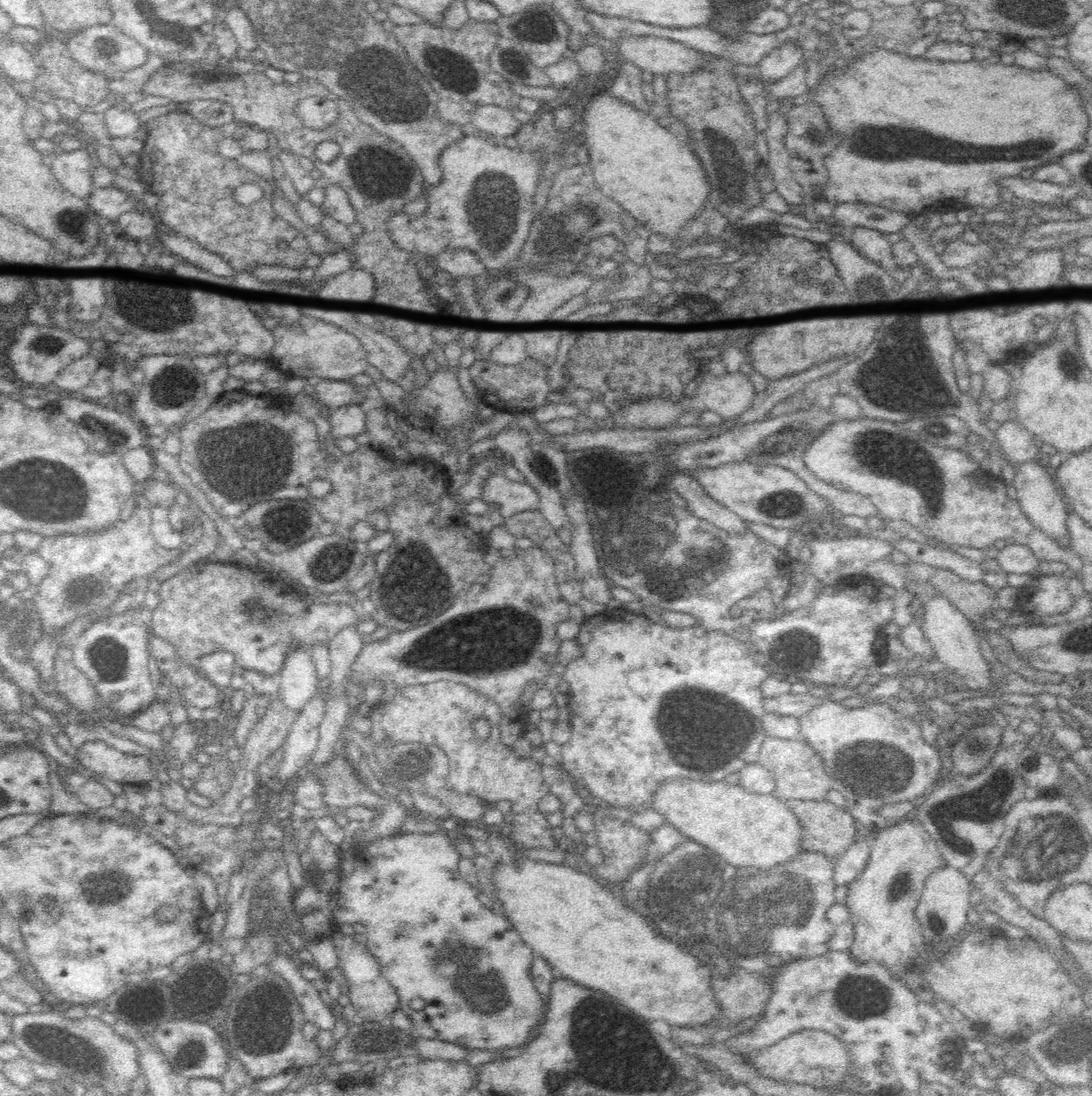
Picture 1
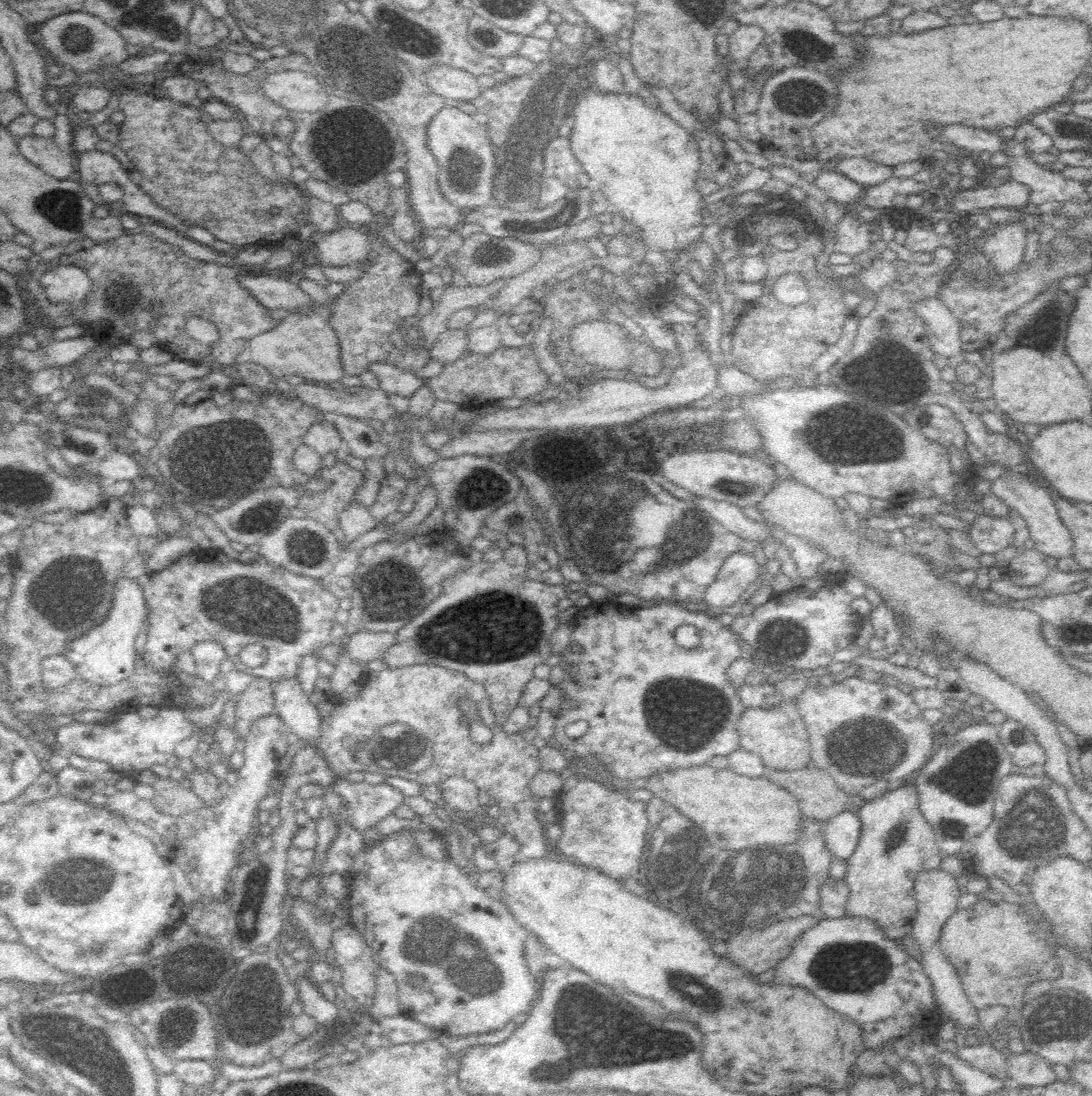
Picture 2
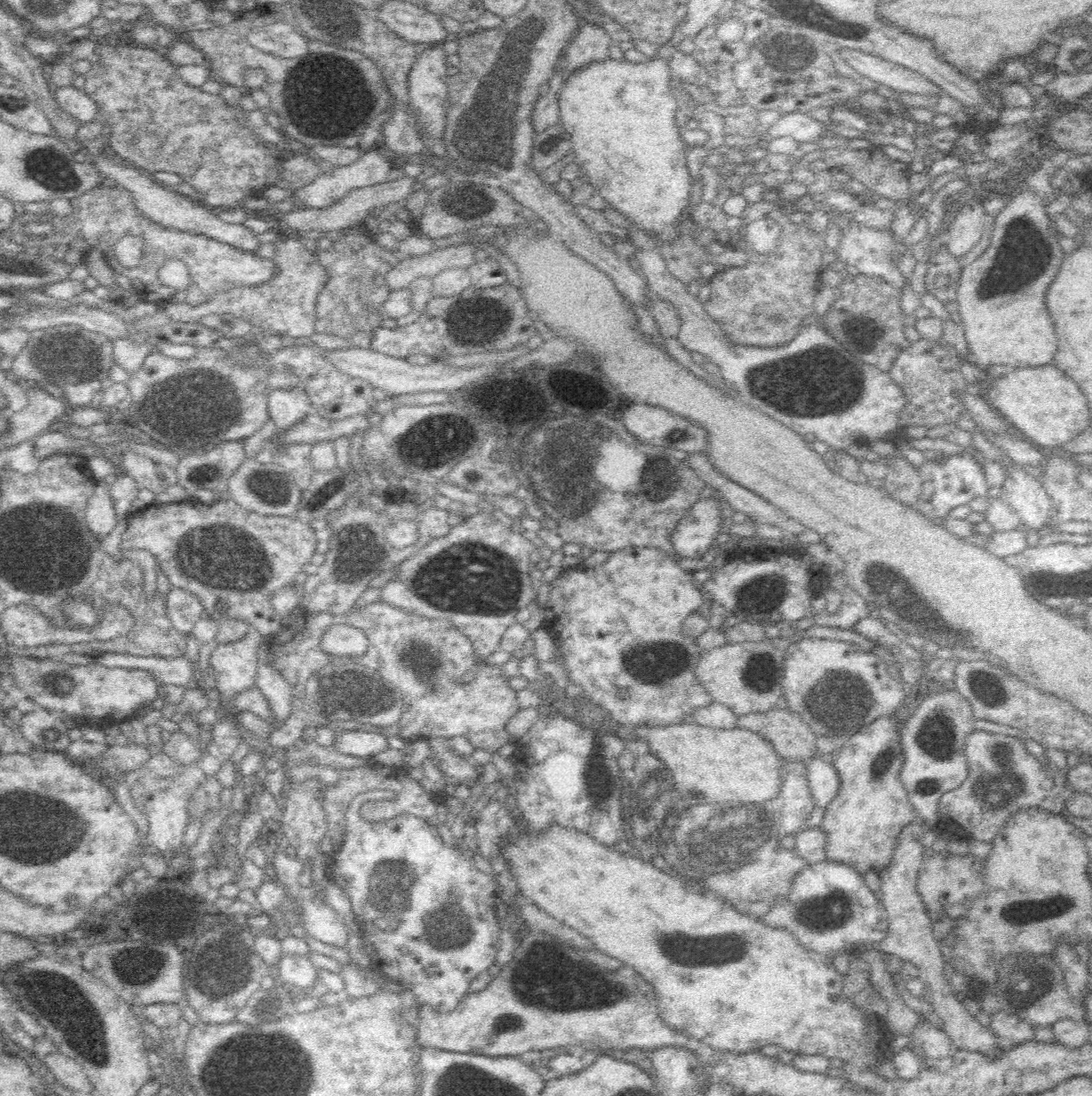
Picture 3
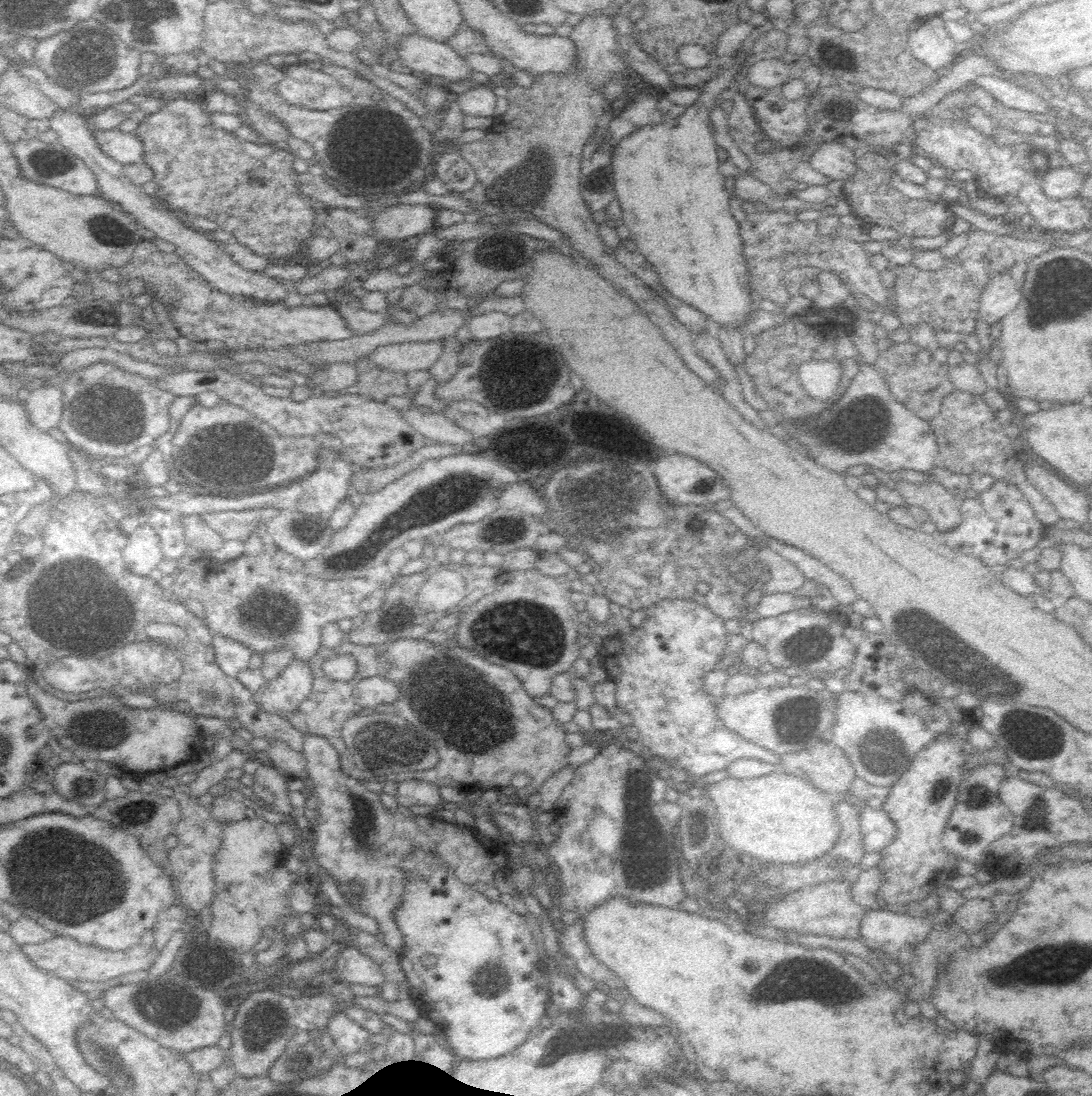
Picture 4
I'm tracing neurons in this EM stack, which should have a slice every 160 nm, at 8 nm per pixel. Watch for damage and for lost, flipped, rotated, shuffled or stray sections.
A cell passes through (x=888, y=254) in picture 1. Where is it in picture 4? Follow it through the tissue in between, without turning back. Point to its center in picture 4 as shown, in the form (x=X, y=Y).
(x=833, y=159)

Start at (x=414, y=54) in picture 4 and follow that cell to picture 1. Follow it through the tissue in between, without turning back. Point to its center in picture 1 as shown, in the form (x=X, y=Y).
(x=495, y=120)

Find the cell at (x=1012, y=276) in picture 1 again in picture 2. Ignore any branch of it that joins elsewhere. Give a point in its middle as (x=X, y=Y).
(x=1005, y=244)

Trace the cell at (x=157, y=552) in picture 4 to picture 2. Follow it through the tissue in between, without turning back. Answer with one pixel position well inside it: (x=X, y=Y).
(x=107, y=656)

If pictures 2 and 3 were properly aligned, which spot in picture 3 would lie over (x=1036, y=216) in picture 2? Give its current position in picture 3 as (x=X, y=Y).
(x=1002, y=168)

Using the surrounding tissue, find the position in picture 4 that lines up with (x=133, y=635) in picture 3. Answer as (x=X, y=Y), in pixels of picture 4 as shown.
(x=169, y=686)

